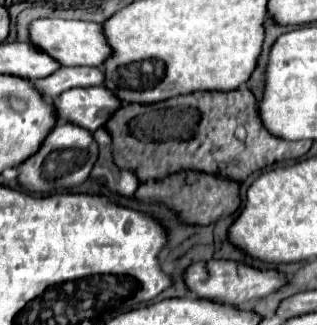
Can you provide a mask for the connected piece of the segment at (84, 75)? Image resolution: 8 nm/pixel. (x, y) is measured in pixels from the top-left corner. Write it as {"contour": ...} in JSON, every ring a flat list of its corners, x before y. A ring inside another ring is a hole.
{"contour":[[63,66,57,72,39,78,33,82,33,88,39,88,41,96,55,100,61,92,69,88,89,88,79,84,103,84,103,70,101,68,89,68,89,66]]}

